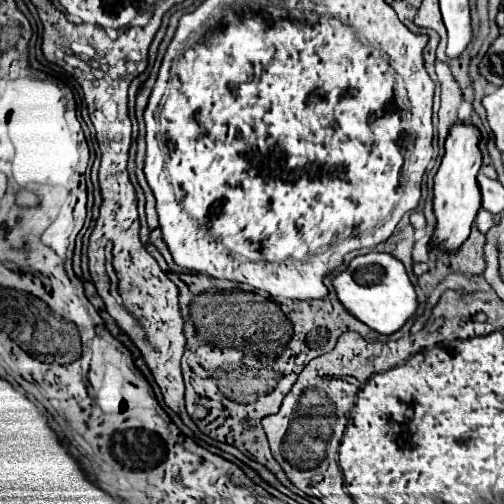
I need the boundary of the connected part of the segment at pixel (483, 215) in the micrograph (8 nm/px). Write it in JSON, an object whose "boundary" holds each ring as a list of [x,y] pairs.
{"boundary":[[[480,209],[478,215],[476,215],[476,227],[478,227],[478,231],[480,233],[488,233],[488,229],[494,227],[494,225],[496,225],[496,217],[492,213]]]}

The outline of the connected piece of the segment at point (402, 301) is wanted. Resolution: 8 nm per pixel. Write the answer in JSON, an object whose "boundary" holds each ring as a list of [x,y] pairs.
{"boundary":[[[368,253],[354,257],[350,265],[332,281],[332,285],[342,307],[352,317],[382,335],[396,333],[416,313],[418,307],[416,291],[408,279],[404,265],[398,259],[392,259],[388,253]]]}

